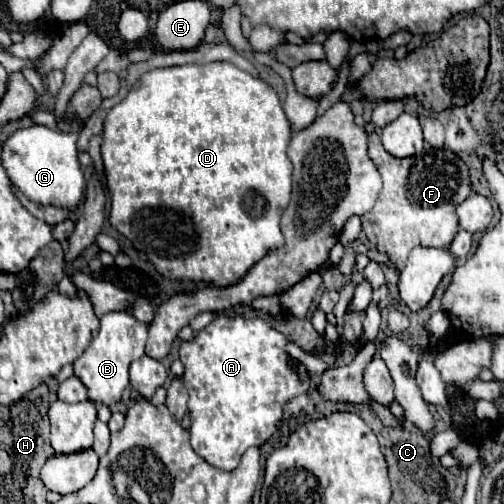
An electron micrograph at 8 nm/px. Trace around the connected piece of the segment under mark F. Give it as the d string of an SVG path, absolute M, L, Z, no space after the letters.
M377 133L369 135L369 157L383 177L383 189L369 213L361 217L367 239L403 269L413 247L447 249L459 231L455 207L473 195L467 163L449 149L429 149L415 157L397 159L387 153Z

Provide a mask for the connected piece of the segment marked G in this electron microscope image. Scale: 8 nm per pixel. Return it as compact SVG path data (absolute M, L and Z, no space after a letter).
M33 125L27 129L17 129L5 141L1 157L3 167L27 199L65 211L75 211L79 207L85 193L85 177L77 161L79 132L59 133L45 125Z

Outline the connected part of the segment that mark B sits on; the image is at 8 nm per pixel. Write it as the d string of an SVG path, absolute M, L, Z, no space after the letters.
M113 311L103 315L97 337L91 341L85 353L81 353L81 357L77 357L77 361L73 363L75 375L85 385L91 401L105 405L115 405L121 401L121 393L129 385L129 365L135 359L133 329L147 329L147 325L139 323L133 315L125 311Z

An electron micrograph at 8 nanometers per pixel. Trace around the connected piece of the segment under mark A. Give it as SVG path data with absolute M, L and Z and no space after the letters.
M219 311L205 329L193 335L193 341L183 341L179 345L179 359L185 365L183 381L189 391L187 411L191 417L191 447L209 465L221 471L237 469L249 447L261 447L277 433L287 401L311 391L313 383L309 373L299 373L297 361L287 351L289 343L293 343L291 335L277 331L259 317L227 315L225 311Z

